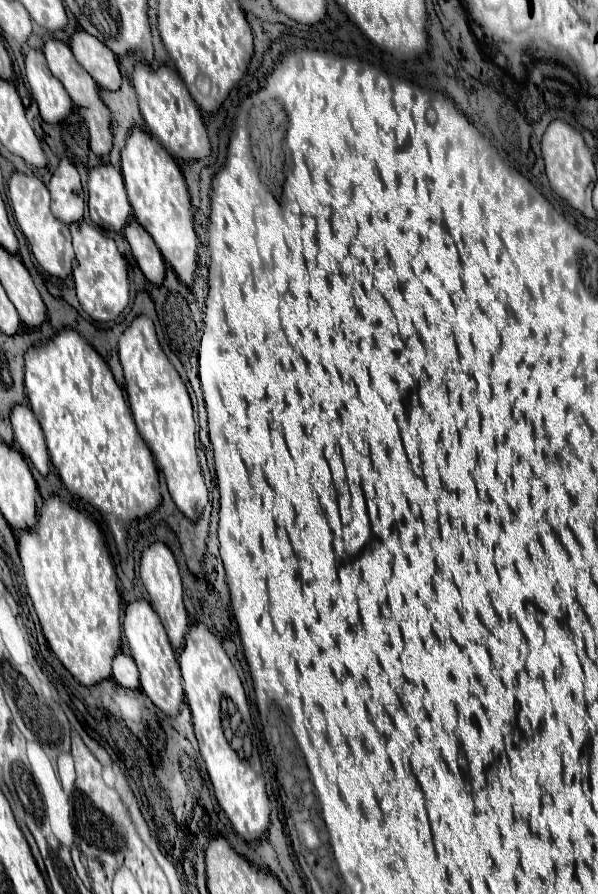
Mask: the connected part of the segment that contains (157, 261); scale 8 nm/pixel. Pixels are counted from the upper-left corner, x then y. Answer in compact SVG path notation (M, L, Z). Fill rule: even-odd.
M131 220L125 230L125 240L131 246L131 252L141 268L141 272L145 274L145 278L151 284L161 284L165 278L165 260L161 258L159 248L153 244L153 238L147 236L147 232L141 228L141 224L137 224L137 220Z

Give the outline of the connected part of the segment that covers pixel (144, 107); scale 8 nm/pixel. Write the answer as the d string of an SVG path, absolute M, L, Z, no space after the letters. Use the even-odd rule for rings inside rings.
M141 64L133 70L133 86L139 98L139 110L145 120L147 132L161 142L161 146L177 160L203 160L209 156L211 146L207 138L207 128L203 124L201 112L195 100L189 96L181 76L177 76L167 66L161 66L157 72Z

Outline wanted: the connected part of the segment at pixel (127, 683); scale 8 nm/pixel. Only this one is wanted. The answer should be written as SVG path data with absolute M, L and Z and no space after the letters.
M121 652L115 656L115 660L113 660L113 680L123 688L131 688L131 690L139 688L139 672L137 672L137 666L133 664L131 656L125 656Z

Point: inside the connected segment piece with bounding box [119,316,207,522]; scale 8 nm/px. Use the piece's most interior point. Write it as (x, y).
(159, 400)

